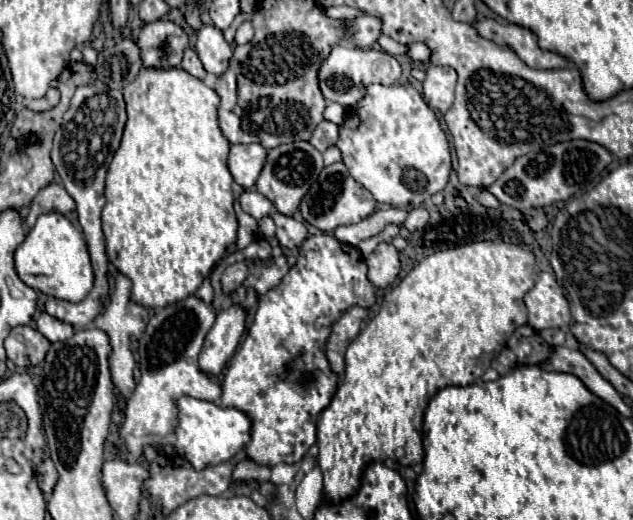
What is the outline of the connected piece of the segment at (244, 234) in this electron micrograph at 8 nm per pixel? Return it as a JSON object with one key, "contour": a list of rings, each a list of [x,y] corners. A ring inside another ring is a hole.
{"contour":[[[237,199],[234,201],[234,209],[239,219],[239,231],[237,231],[237,247],[239,249],[245,249],[255,237],[257,237],[257,221],[249,215],[249,213],[245,213]]]}

